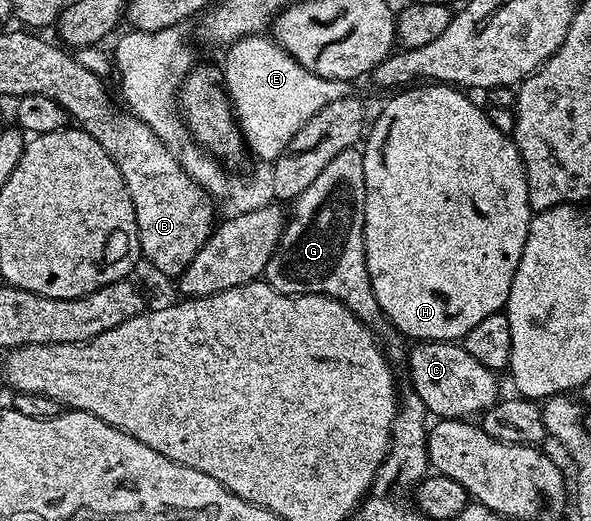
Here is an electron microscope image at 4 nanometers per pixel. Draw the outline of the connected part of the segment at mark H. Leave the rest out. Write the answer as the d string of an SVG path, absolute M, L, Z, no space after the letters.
M428 82L423 86L425 88L408 86L389 95L392 97L385 102L384 109L376 116L376 121L373 124L371 121L366 139L362 144L366 174L366 198L364 199L366 270L370 274L374 298L378 298L378 306L384 312L385 321L395 328L399 335L412 342L426 340L460 342L477 322L482 322L482 318L490 318L490 314L501 311L507 305L510 286L514 282L514 274L518 270L522 250L526 246L526 234L530 230L534 213L528 201L524 163L516 148L516 141L511 135L498 130L498 126L490 122L487 111L483 107L480 109L468 97L471 95L467 91L439 82Z

